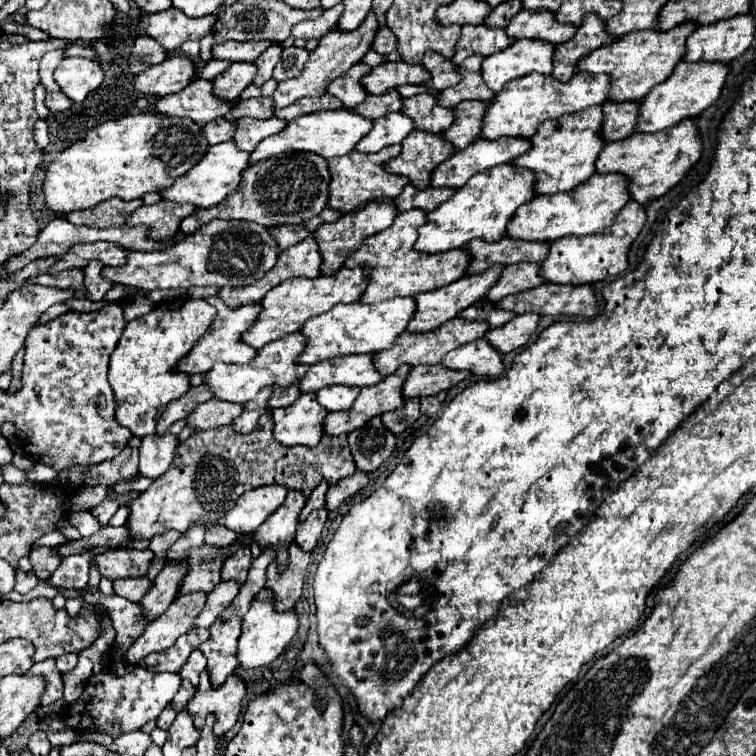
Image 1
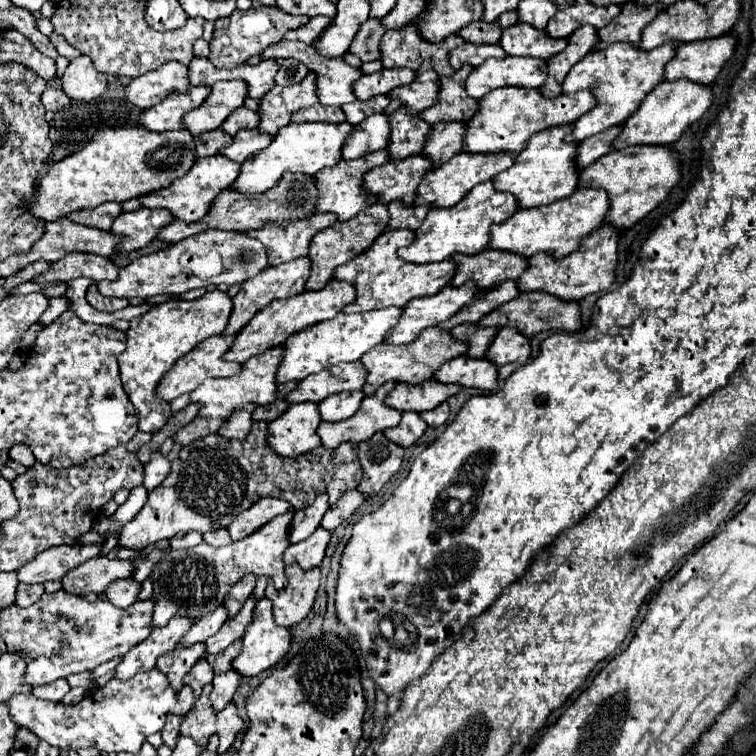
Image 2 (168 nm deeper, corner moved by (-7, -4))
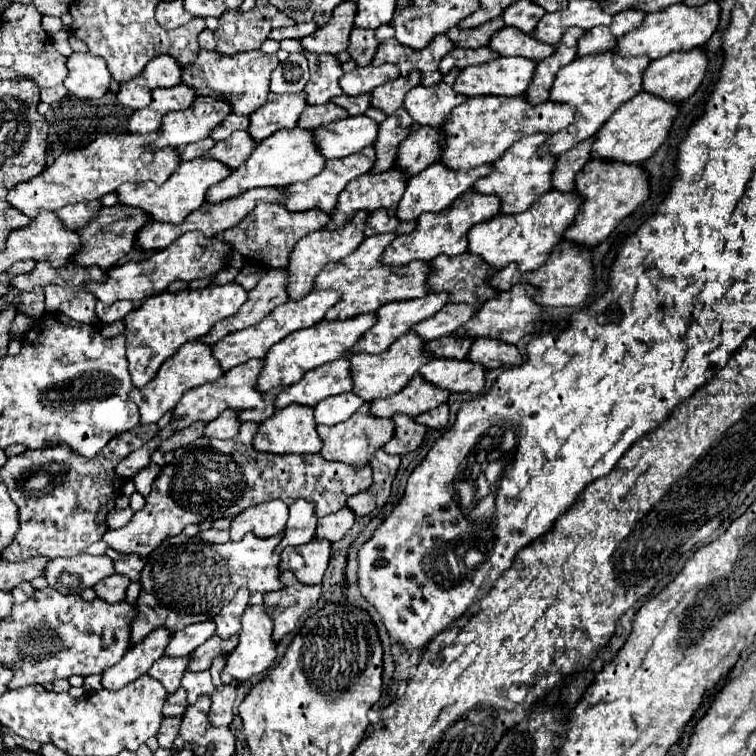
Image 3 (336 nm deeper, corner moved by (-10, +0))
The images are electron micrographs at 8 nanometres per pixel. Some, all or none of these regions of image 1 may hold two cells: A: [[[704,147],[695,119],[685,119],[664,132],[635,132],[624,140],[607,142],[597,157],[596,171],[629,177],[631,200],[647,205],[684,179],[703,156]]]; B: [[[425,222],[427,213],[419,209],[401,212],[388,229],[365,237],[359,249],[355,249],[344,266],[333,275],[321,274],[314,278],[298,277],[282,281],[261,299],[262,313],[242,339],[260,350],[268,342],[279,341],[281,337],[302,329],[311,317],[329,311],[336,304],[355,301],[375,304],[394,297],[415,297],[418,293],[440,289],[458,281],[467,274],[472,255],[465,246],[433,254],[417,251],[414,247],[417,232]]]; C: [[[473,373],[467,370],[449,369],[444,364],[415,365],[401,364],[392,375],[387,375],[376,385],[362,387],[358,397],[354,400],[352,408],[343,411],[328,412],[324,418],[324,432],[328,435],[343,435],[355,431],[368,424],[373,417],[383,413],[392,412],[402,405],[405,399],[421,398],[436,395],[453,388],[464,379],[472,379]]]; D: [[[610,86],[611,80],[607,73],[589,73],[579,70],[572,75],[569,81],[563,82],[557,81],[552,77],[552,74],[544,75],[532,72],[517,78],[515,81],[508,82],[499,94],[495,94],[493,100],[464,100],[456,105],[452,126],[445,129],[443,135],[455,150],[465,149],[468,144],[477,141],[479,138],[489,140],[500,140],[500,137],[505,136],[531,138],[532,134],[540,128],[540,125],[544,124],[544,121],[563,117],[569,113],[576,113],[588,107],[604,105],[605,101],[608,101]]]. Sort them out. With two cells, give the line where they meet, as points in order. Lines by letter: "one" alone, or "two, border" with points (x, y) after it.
A: one
B: two, border (344, 266), (354, 267), (360, 265), (367, 272), (367, 284), (359, 300)
C: two, border (412, 366), (401, 386), (401, 394), (405, 398)
D: two, border (492, 100), (484, 111), (480, 123), (481, 137)

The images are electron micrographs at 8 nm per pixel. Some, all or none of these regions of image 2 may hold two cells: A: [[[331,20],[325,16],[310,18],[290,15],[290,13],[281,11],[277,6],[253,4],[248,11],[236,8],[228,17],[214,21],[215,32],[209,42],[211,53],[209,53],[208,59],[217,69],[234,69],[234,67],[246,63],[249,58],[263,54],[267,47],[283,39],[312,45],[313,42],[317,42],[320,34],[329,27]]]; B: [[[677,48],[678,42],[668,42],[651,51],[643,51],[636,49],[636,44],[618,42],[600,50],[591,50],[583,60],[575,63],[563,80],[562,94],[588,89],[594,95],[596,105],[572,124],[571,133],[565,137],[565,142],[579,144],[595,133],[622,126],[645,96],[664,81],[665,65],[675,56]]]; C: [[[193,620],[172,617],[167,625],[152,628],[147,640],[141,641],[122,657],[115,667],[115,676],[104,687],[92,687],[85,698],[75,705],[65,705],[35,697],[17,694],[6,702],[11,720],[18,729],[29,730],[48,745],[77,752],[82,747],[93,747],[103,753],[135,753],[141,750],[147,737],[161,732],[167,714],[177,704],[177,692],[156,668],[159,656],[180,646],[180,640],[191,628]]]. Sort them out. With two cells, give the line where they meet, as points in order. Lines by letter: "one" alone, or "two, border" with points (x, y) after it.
A: two, border (310, 18), (305, 24), (289, 30), (283, 36), (284, 38)
B: one
C: two, border (154, 668), (139, 672), (135, 676), (124, 680), (114, 678)

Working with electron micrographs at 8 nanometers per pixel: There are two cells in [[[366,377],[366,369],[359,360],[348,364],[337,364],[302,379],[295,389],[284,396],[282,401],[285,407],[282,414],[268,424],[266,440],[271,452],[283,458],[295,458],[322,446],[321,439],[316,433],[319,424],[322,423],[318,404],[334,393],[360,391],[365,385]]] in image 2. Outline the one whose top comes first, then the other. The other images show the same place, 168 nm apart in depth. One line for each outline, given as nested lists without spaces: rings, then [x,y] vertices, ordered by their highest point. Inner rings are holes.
[[[360,360],[348,364],[337,364],[302,379],[282,401],[285,405],[306,402],[320,404],[334,393],[360,391],[365,385],[366,377],[366,369]]]
[[[312,402],[285,405],[277,419],[269,422],[267,445],[283,458],[295,458],[322,446],[316,431],[322,423],[318,404]]]

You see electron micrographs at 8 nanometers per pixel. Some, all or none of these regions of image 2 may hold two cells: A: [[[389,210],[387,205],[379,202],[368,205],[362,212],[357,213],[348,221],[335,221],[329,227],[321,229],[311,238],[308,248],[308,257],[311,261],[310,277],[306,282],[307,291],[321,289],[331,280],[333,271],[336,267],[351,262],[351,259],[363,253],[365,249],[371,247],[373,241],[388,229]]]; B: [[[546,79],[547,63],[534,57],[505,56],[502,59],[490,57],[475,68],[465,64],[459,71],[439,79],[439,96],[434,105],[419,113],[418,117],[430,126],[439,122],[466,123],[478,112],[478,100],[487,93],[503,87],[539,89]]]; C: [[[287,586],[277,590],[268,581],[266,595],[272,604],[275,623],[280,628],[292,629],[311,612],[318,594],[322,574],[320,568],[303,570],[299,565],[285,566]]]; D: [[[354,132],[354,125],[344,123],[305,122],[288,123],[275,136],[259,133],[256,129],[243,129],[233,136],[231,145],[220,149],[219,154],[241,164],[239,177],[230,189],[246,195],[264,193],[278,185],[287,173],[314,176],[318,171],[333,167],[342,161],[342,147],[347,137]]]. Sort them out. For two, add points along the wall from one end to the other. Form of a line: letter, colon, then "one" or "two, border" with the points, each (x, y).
A: one
B: two, border (473, 67), (464, 79), (464, 90), (477, 100)
C: one
D: two, border (272, 136), (267, 146), (249, 156), (241, 164)

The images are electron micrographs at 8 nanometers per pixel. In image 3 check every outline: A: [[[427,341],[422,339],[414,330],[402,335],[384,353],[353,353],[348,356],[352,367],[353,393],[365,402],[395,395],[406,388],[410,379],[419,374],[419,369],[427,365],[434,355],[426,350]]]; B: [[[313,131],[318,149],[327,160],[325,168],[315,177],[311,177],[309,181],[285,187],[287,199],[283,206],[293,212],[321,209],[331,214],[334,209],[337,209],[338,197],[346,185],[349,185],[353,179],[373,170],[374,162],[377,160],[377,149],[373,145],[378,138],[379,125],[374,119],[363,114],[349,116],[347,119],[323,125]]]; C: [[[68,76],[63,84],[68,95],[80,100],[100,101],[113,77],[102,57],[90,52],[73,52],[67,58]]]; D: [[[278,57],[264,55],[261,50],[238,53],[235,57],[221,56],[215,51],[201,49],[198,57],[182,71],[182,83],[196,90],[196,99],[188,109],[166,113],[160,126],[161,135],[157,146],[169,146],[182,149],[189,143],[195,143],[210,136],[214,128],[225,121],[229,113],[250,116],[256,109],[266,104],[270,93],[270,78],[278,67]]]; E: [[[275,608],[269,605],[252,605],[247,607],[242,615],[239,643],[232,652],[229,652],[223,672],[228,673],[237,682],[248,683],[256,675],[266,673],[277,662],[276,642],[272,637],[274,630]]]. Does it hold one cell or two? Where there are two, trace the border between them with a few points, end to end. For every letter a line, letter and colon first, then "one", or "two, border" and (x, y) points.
A: one
B: two, border (372, 146), (368, 145), (347, 156), (327, 160)
C: one
D: two, border (196, 96), (208, 94), (223, 96), (229, 103), (232, 112)
E: one

